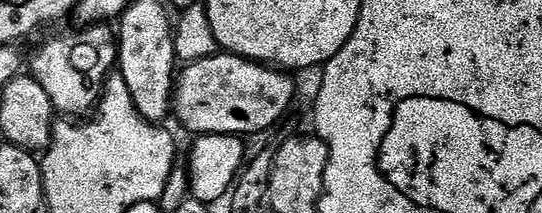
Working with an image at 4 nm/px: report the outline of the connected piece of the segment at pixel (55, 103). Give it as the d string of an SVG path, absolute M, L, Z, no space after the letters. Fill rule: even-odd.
M88 25L84 31L60 35L45 45L32 59L30 74L46 89L52 106L64 117L84 117L97 110L104 83L118 63L118 39L108 25Z

